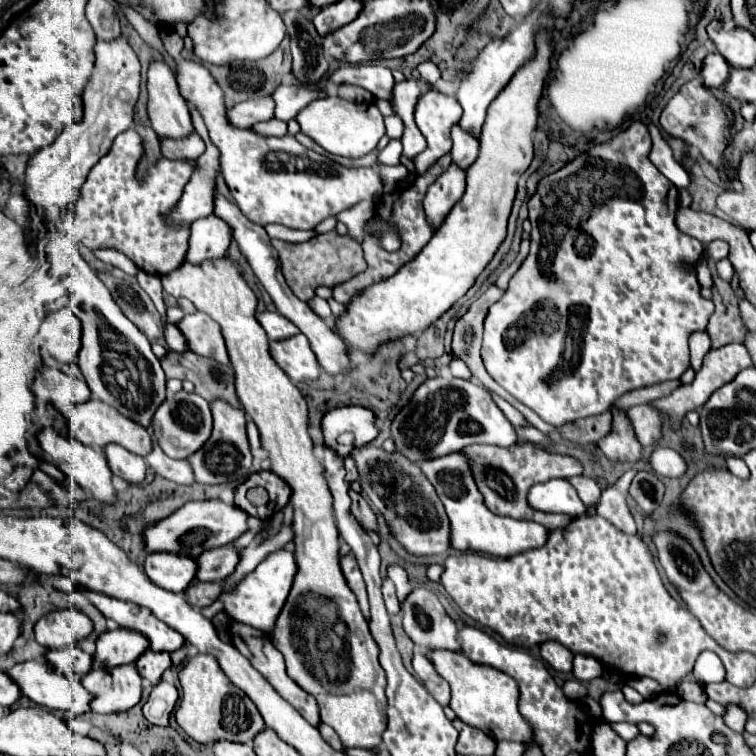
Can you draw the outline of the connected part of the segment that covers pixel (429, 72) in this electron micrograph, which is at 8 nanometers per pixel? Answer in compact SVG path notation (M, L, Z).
M422 62L422 64L418 64L416 70L418 70L420 76L422 76L424 80L428 80L430 84L436 84L436 82L440 80L440 70L438 70L438 66L434 66L432 62Z

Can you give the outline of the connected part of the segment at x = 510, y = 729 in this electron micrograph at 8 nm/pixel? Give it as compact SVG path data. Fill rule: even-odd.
M434 650L430 652L430 660L434 662L436 672L450 684L450 708L462 722L482 730L484 734L490 734L490 738L494 738L496 742L532 742L532 726L520 716L518 710L520 694L514 678L490 666L476 666L466 660L462 652L454 654Z

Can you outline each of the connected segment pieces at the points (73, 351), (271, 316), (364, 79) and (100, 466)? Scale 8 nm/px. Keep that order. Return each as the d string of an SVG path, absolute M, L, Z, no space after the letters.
M66 306L44 318L36 342L56 360L72 364L78 362L78 350L82 346L80 338L82 338L82 324L78 322L78 316Z
M270 310L260 312L260 314L258 314L258 322L262 324L262 328L266 330L266 334L268 334L268 338L270 338L272 342L274 342L274 340L292 338L292 336L296 336L296 334L300 332L288 318L284 318L284 316L278 314L278 312L270 312Z
M356 64L356 66L340 66L336 72L332 72L328 76L330 82L334 84L354 84L354 86L362 86L368 92L372 92L376 98L390 98L392 86L394 86L394 78L390 68L384 66L376 66L376 64Z
M46 428L40 432L38 436L38 442L40 442L40 448L44 450L46 458L58 466L68 478L76 480L78 486L86 488L92 492L92 496L98 500L98 502L106 502L106 504L114 504L116 502L116 490L110 482L112 478L112 472L108 468L108 462L106 462L106 456L102 454L102 450L94 450L90 446L84 446L76 440L66 440L62 438L54 428Z

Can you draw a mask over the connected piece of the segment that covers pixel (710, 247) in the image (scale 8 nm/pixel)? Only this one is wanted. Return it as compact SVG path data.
M714 240L714 242L706 244L706 254L708 254L708 258L722 260L722 258L728 256L728 252L730 252L730 248L728 248L728 244L722 242L722 240Z

